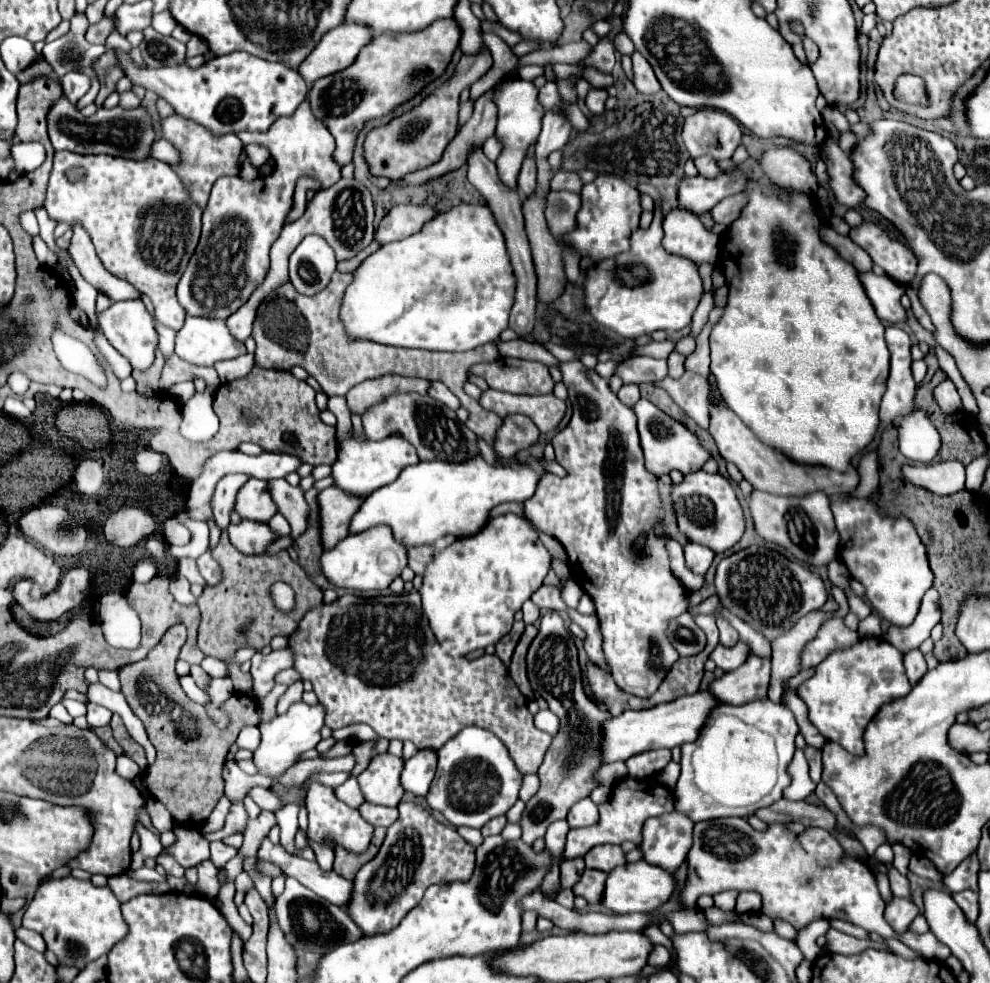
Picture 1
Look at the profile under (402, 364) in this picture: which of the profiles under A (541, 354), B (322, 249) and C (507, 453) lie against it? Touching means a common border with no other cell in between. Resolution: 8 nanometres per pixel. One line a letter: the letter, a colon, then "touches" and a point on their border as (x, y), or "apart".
A: touches (497, 349)
B: touches (311, 295)
C: touches (495, 431)

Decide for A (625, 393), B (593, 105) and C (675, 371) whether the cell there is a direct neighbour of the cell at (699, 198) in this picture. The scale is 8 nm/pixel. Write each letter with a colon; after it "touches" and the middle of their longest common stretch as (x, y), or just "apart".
A: apart
B: apart
C: apart

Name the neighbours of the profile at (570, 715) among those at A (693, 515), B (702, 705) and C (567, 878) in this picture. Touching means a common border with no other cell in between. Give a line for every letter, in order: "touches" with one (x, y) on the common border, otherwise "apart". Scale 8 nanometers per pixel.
A: apart
B: touches (602, 739)
C: apart

